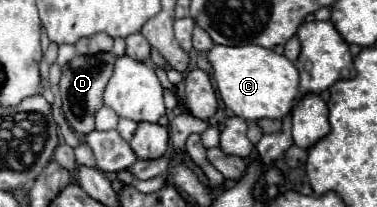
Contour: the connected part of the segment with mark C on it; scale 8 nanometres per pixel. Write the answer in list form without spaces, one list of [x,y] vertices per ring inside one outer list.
[[[213,45],[211,51],[207,51],[207,59],[213,67],[213,77],[221,99],[235,115],[245,121],[259,121],[265,117],[283,119],[289,115],[295,97],[299,95],[299,71],[285,55],[259,45]]]

